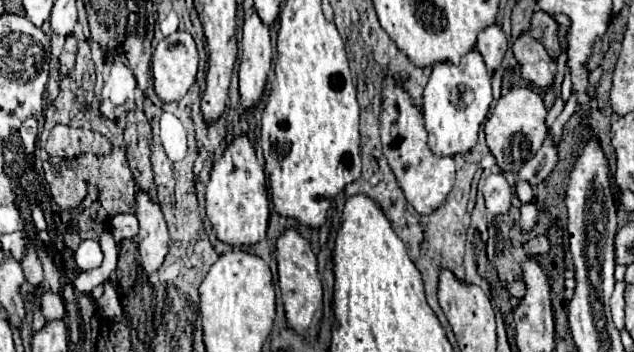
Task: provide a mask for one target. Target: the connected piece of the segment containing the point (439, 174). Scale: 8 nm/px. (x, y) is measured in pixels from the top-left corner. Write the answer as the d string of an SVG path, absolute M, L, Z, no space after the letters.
M391 79L383 87L383 107L381 107L381 143L383 155L393 169L405 199L419 215L429 215L449 197L455 183L455 161L451 157L437 157L427 147L427 131L423 127L423 115L413 105L409 95L395 87Z

